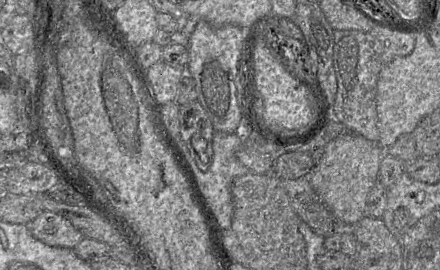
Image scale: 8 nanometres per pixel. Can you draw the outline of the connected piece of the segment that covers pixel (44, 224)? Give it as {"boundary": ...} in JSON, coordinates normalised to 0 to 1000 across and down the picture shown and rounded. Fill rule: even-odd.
{"boundary":[[[98,785],[55,833],[80,881],[109,911],[168,922],[191,881],[155,811],[120,785]]]}

